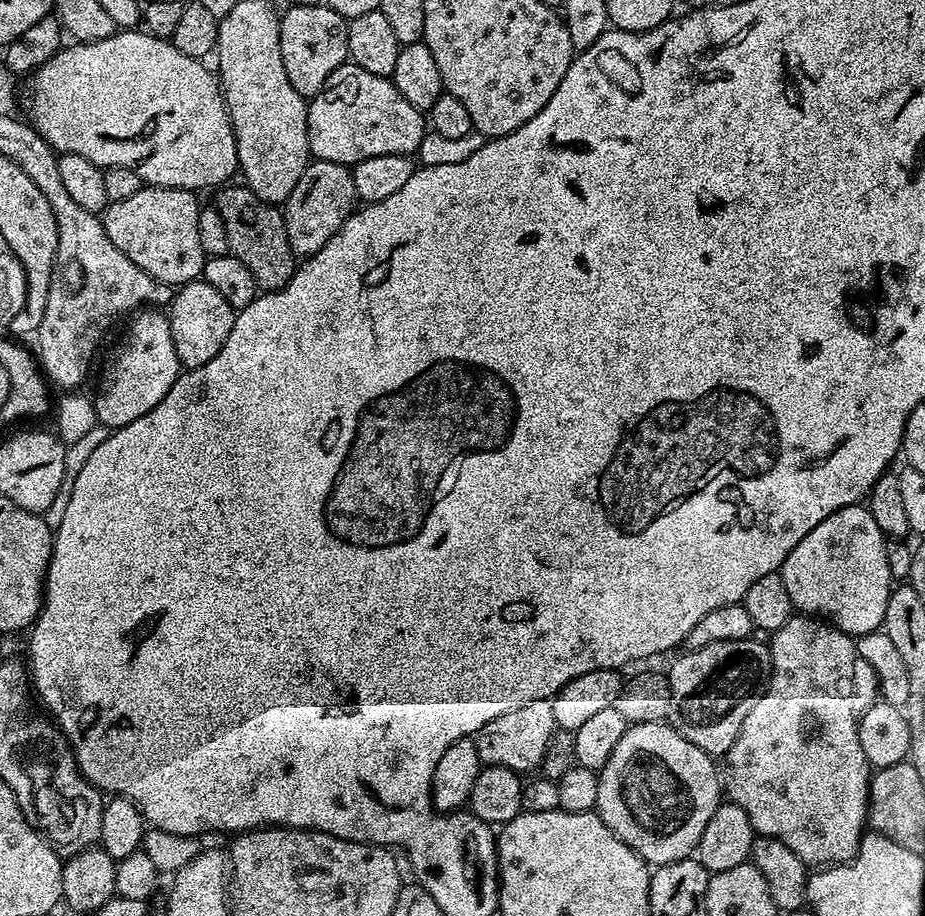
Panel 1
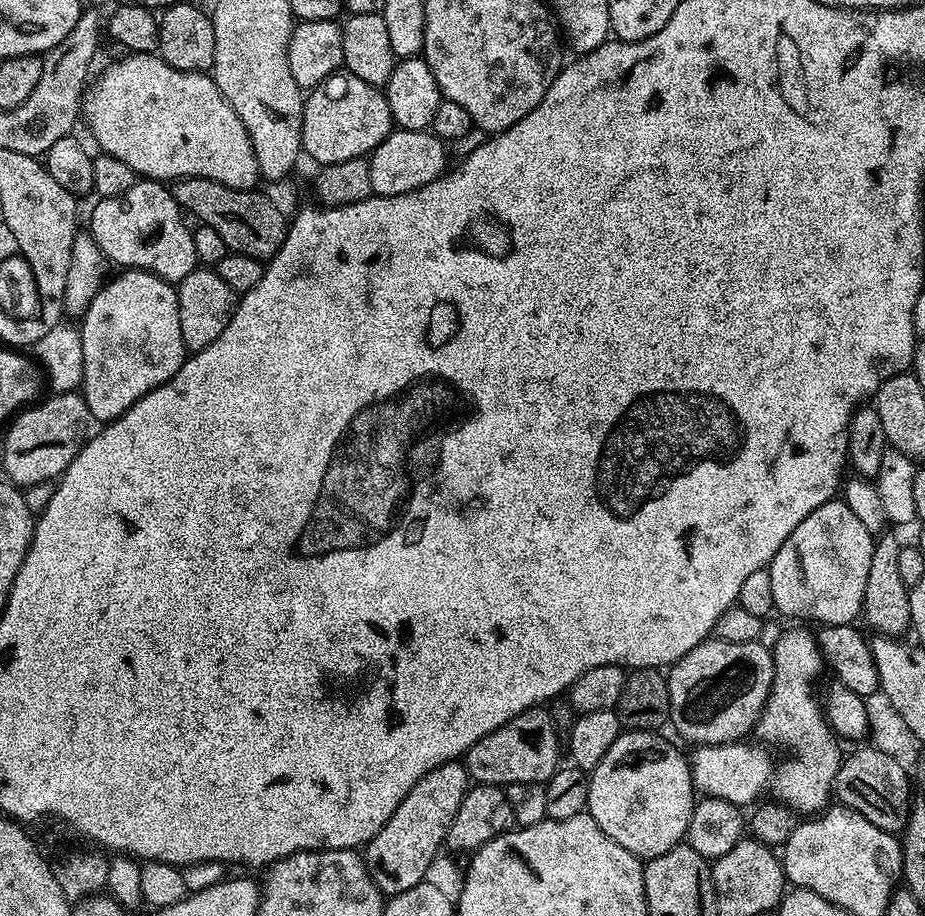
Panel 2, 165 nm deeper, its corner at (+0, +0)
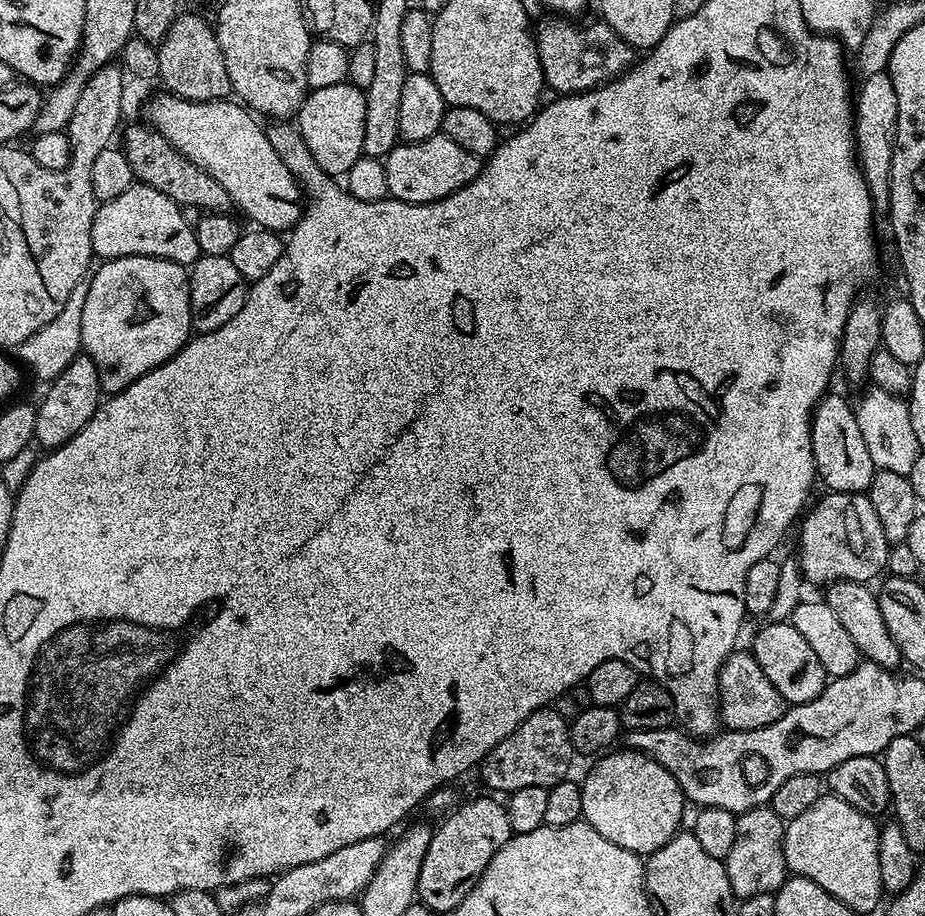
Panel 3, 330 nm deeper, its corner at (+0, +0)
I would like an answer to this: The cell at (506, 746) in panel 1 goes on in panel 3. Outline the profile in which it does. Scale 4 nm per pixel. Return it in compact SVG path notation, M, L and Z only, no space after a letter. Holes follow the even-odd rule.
M549 706L532 712L530 718L523 720L510 735L502 738L502 742L498 742L498 746L494 746L494 750L490 750L490 754L478 768L478 773L480 772L481 778L484 779L485 786L493 788L493 790L488 790L493 793L510 794L514 790L523 790L525 786L542 786L550 789L569 775L568 767L572 764L572 756L574 757L570 724L567 719L563 720L554 709L555 707Z

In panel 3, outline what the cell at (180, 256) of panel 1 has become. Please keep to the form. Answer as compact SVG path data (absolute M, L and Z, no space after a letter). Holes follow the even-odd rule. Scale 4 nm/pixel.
M133 182L130 190L126 190L126 194L118 194L118 198L97 207L92 227L92 251L104 260L117 260L123 256L157 256L175 264L191 266L202 253L198 246L195 227L190 220L188 224L184 212L185 209L170 198L166 198L166 194L158 194L158 190L150 186Z

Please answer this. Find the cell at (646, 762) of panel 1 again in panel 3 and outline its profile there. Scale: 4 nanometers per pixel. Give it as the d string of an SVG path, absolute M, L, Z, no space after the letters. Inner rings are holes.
M631 750L616 751L601 755L597 759L601 760L582 780L582 818L594 826L602 838L610 838L614 846L622 846L641 858L647 858L681 831L680 819L686 807L684 791L678 782L674 782L674 774L670 774L670 770L658 766L658 762L646 754Z

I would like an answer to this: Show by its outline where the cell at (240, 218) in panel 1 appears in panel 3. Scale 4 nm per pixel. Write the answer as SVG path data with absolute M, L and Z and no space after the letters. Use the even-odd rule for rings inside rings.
M144 122L126 128L123 129L125 132L122 147L126 154L126 162L130 162L133 181L158 190L158 194L166 194L166 198L170 198L175 204L181 206L193 204L196 208L204 208L200 210L205 213L227 213L233 207L230 194L226 194L223 186L214 182L214 178L210 178L206 170L194 166L190 158L186 158L178 149L170 146L170 142L166 142L162 133Z

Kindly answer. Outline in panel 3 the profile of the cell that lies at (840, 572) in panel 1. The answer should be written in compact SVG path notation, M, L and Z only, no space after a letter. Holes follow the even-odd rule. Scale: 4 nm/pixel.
M828 492L811 505L800 528L798 559L803 579L810 585L827 586L836 580L853 580L859 584L872 582L888 567L889 542L882 534L882 522L874 514L874 506L862 492Z

